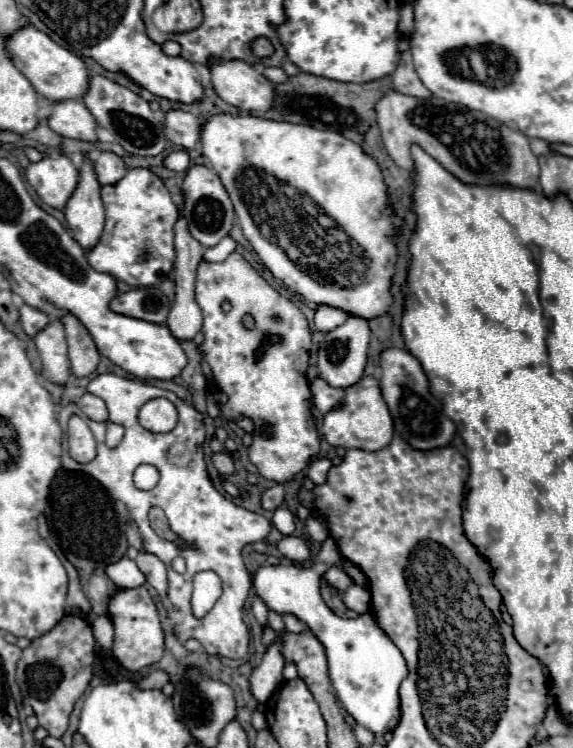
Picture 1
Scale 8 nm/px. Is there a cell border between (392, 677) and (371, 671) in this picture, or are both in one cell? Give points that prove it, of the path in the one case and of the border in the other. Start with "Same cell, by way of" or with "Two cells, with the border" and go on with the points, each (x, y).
Same cell, by way of (381, 669)

